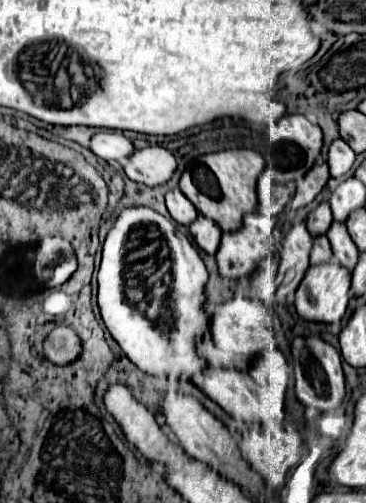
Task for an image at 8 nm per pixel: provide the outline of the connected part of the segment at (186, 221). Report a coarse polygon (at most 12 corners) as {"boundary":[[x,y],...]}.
{"boundary":[[174,189],[166,207],[176,223],[186,227],[198,217],[194,205]]}

